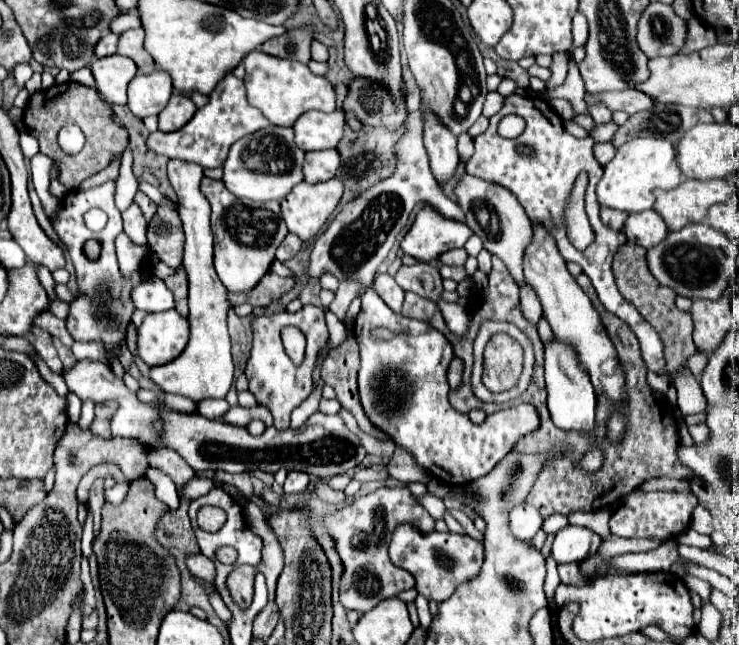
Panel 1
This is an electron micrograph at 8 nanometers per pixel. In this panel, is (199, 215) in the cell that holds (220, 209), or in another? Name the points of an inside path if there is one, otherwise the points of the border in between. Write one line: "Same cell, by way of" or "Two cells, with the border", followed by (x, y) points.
Two cells, with the border (201, 190), (204, 199), (207, 199), (208, 205), (211, 205), (210, 223), (214, 236), (214, 267), (223, 286), (228, 290)

